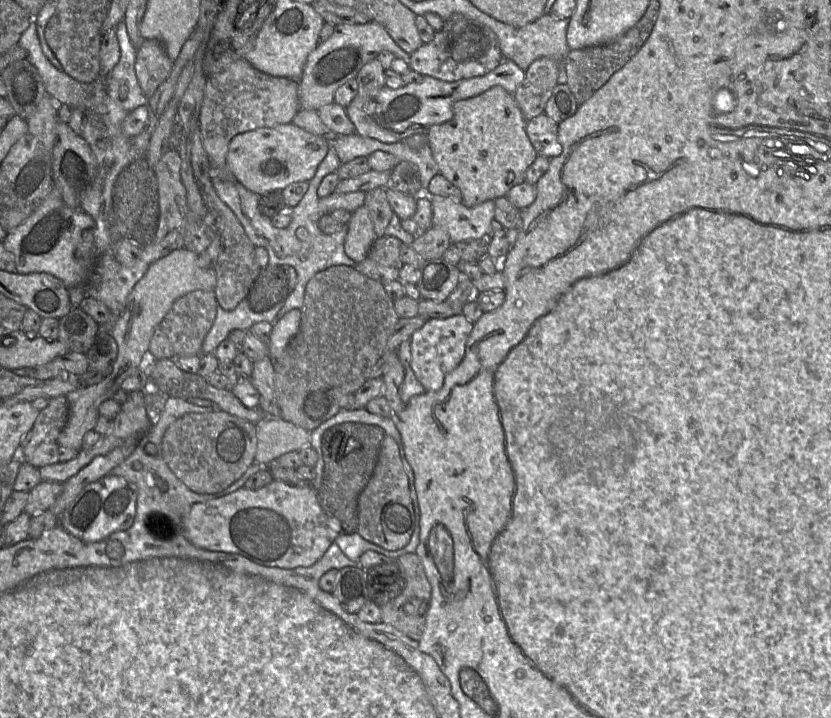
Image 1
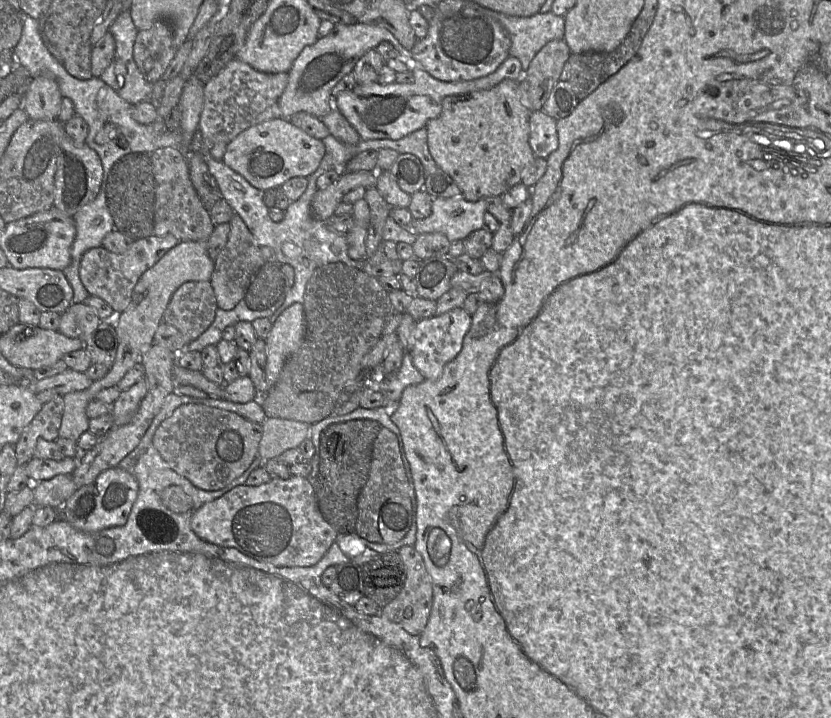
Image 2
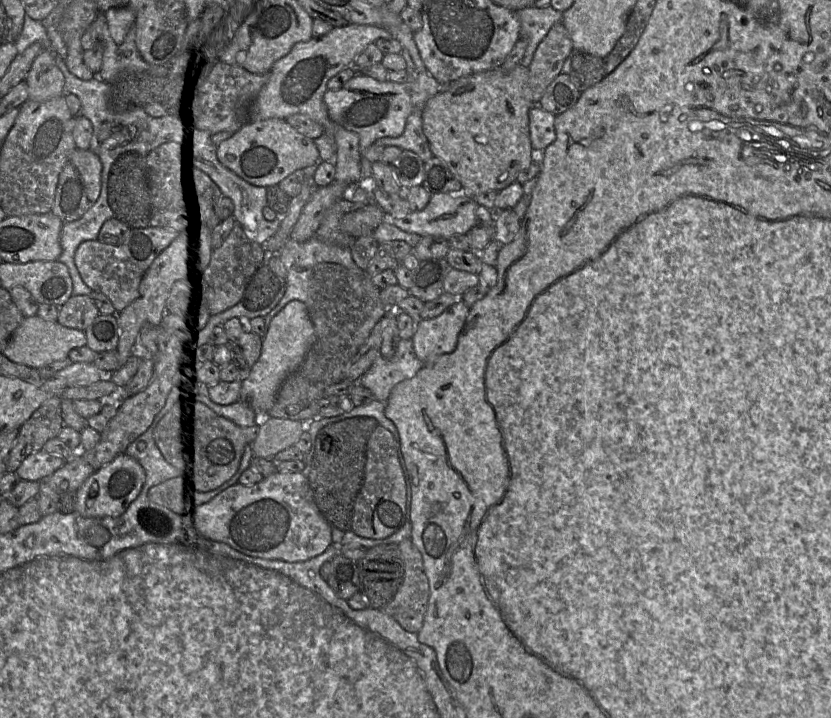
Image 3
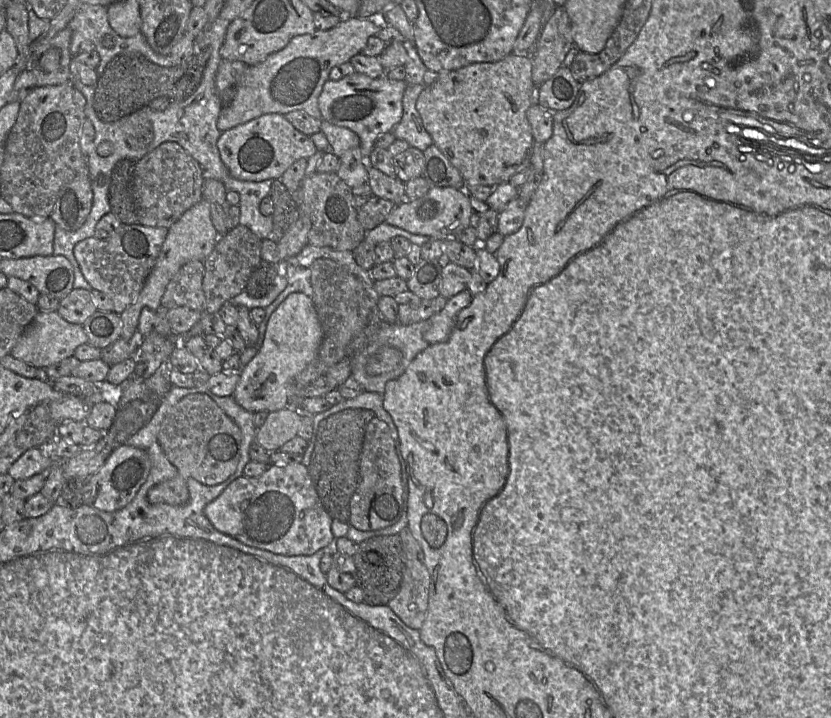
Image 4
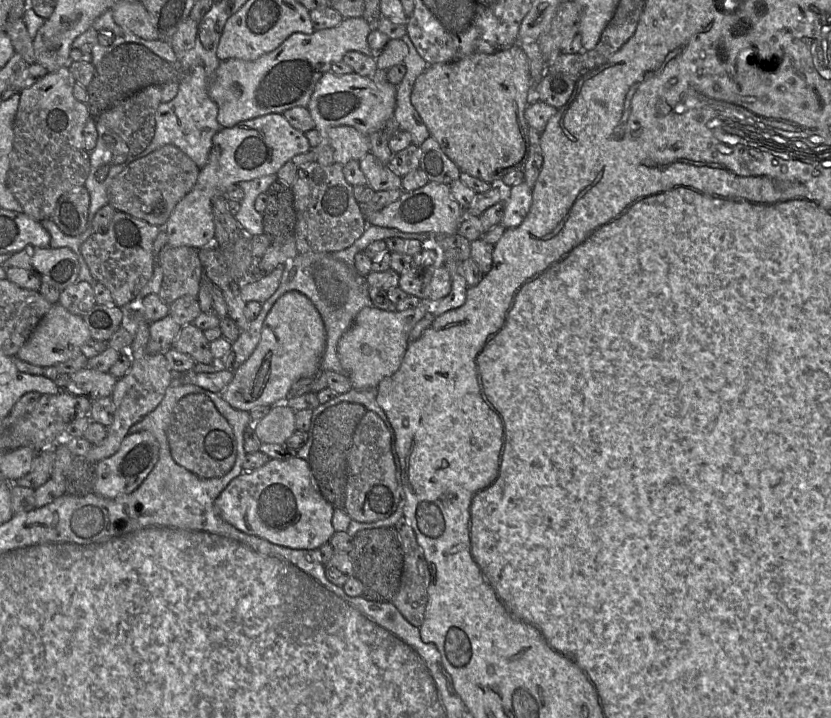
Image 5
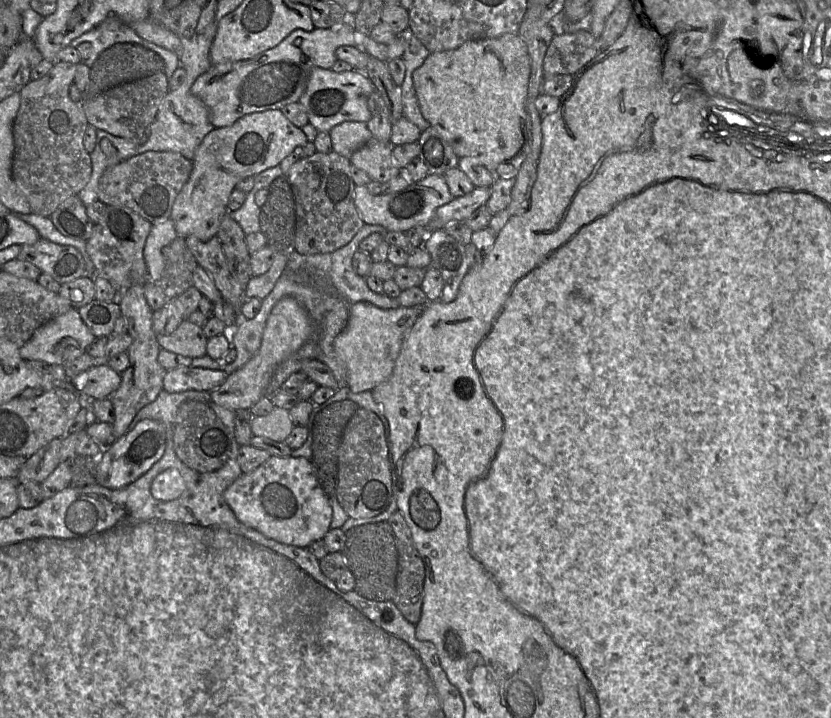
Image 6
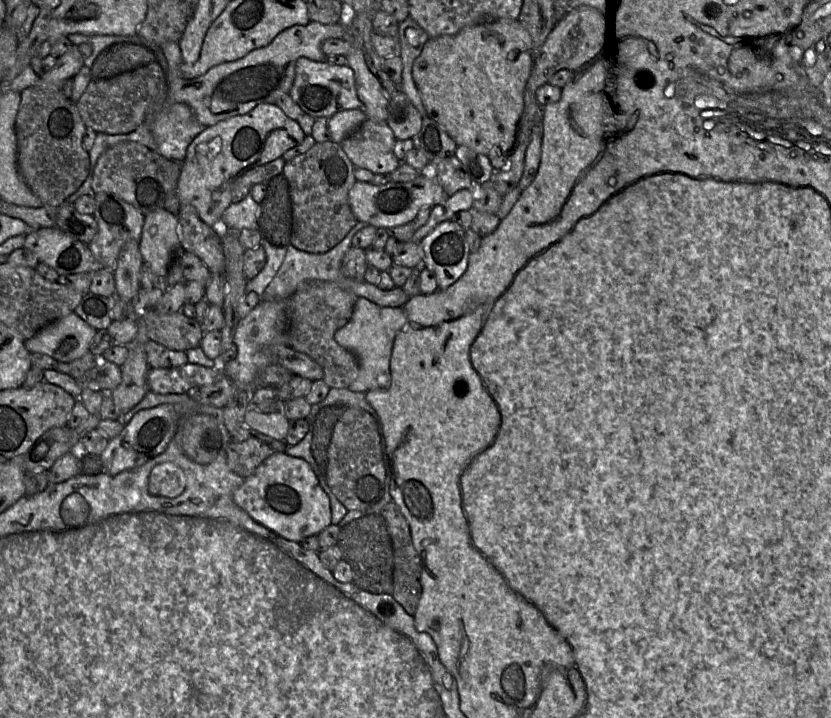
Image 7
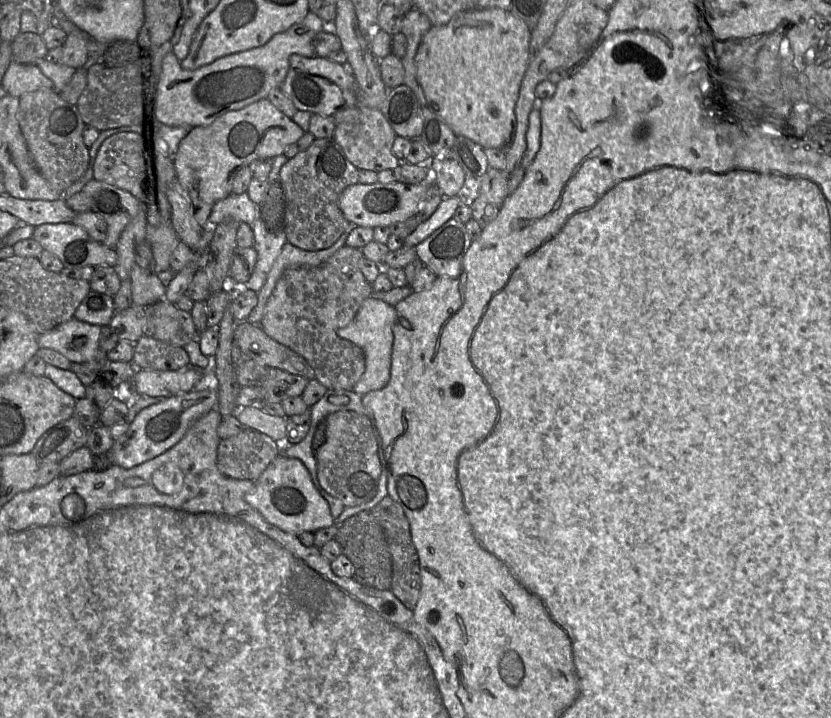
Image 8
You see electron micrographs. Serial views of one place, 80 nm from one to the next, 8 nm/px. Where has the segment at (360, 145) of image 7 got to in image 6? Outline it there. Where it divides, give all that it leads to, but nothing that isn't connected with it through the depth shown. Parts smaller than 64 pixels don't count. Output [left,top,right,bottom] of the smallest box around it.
[350,138,401,183]

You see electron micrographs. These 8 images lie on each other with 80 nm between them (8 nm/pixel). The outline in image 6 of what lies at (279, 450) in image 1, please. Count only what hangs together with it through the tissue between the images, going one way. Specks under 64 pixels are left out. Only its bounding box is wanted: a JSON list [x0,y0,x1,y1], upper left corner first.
[250,406,293,442]

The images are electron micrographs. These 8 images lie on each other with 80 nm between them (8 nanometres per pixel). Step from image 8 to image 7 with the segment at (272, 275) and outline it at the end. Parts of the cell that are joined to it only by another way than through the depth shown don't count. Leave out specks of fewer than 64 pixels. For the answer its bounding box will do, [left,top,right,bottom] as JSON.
[261,222,369,301]

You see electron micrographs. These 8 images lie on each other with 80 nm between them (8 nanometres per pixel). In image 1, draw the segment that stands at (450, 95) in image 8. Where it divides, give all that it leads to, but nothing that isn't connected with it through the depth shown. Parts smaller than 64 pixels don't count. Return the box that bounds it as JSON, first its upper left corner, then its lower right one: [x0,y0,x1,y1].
[427,86,538,207]

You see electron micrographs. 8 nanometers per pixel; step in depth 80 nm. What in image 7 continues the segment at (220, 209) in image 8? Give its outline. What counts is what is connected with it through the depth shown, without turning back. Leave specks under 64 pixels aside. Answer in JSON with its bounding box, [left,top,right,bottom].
[218,189,262,231]

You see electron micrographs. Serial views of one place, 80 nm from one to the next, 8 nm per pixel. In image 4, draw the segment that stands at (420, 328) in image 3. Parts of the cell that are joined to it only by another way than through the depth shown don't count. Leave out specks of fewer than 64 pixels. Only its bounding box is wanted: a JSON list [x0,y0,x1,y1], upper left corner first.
[423,289,472,345]

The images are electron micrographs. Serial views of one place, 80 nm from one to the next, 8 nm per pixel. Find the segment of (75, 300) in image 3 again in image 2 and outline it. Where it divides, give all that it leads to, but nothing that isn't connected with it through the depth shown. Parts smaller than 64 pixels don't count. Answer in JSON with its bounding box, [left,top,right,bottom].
[58,303,101,343]

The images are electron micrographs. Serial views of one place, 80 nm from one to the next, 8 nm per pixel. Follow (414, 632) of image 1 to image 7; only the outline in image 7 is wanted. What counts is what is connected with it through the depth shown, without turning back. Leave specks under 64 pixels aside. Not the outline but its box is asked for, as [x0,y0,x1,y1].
[380,501,422,616]

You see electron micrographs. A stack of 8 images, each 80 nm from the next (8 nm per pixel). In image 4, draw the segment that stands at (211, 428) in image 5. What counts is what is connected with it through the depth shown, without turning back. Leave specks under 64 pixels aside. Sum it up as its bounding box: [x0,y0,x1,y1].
[148,394,241,505]

